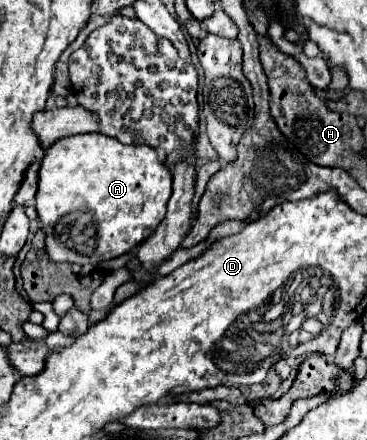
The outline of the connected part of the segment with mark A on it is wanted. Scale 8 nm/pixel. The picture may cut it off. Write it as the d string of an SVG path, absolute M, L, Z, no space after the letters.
M93 132L93 134L77 134L77 136L69 136L63 138L59 142L55 142L49 150L45 150L45 158L41 160L41 170L39 170L39 190L37 190L37 212L39 212L39 222L43 232L47 234L47 254L51 260L55 262L71 262L71 264L93 264L93 262L103 262L103 260L113 260L117 256L123 256L127 252L131 252L135 246L139 246L143 240L147 240L155 228L161 224L161 220L165 218L167 212L167 200L171 196L171 180L173 174L169 172L169 168L165 164L159 162L159 156L153 148L147 146L125 146L119 140L113 140L105 134Z

